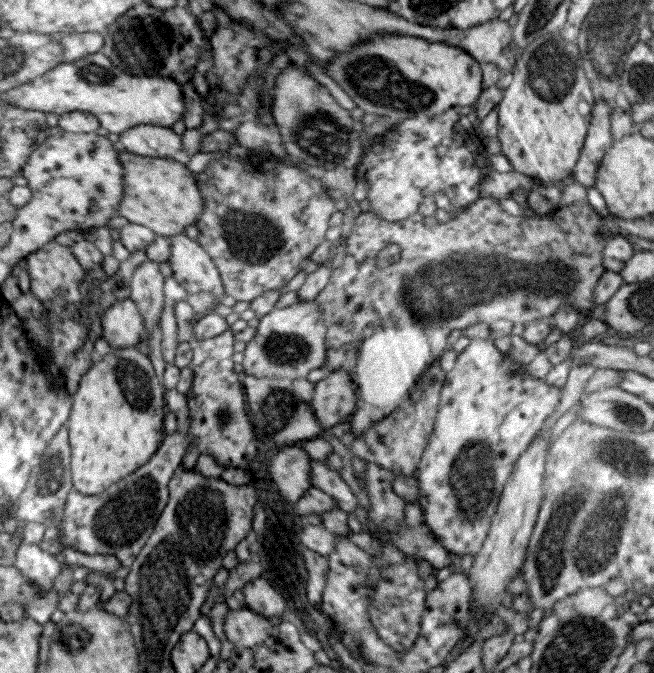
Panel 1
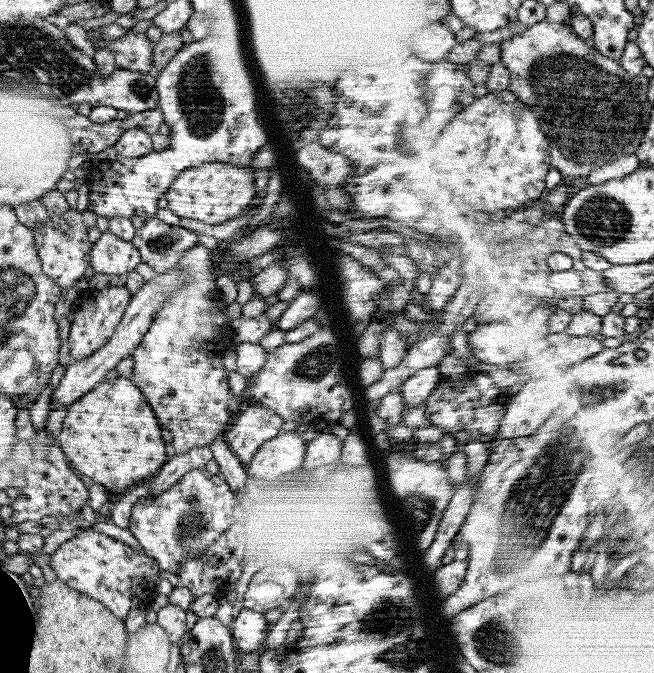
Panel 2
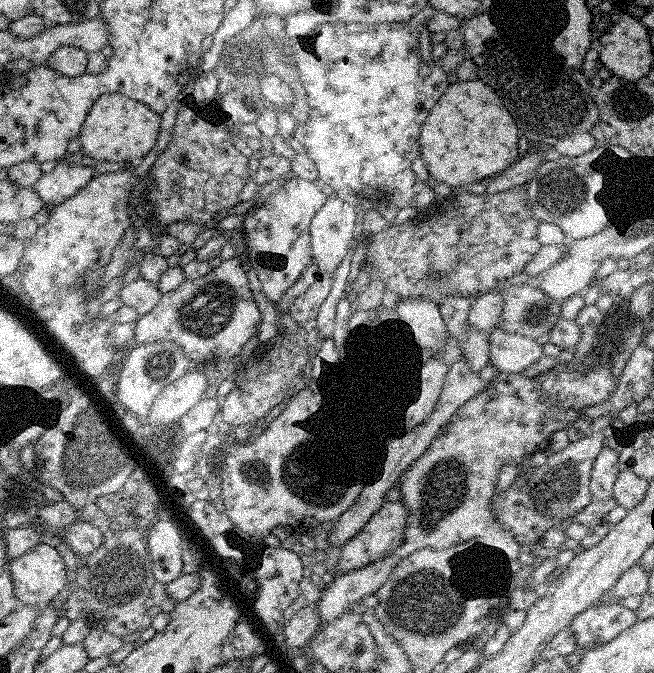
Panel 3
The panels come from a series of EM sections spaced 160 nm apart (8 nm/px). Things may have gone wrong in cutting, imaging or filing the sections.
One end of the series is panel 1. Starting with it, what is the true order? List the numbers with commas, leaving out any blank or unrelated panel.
1, 3, 2

